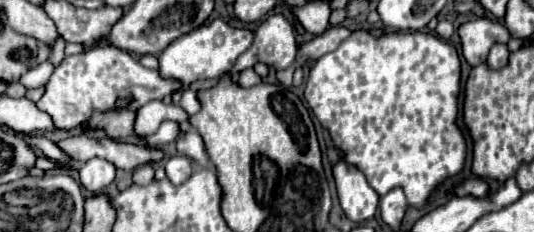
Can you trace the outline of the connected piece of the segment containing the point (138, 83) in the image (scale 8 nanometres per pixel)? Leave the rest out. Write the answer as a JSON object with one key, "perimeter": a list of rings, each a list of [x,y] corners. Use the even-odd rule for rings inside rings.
{"perimeter":[[[91,46],[85,52],[63,58],[61,66],[55,68],[51,80],[47,82],[45,94],[37,102],[37,108],[53,118],[57,130],[73,132],[83,128],[83,124],[89,122],[95,112],[115,110],[115,104],[119,100],[131,98],[127,108],[137,110],[143,104],[151,100],[161,100],[163,96],[181,88],[183,82],[177,82],[177,78],[161,78],[157,70],[141,66],[139,60],[127,52],[121,52],[117,48]]]}

